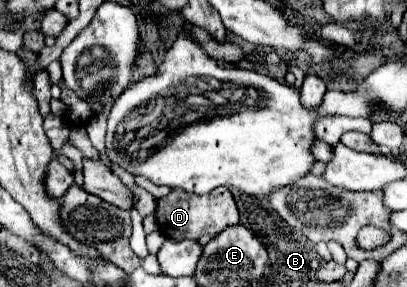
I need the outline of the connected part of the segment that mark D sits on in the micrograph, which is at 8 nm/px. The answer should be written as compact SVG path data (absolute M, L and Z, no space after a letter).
M216 188L204 196L192 196L182 190L172 190L168 196L156 202L156 222L166 238L198 240L200 236L212 236L232 224L238 224L238 208L228 188Z

